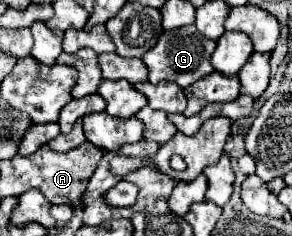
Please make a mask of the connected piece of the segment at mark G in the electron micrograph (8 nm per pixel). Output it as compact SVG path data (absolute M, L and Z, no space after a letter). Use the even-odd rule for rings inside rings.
M195 24L183 26L181 36L177 36L177 32L163 32L163 36L157 40L157 44L151 50L147 50L143 56L143 62L149 68L149 78L153 78L149 82L151 84L175 82L181 88L187 88L195 80L201 80L203 76L207 76L215 70L211 66L213 50L215 50L215 40L207 40L203 34L199 34ZM155 78L165 78L165 80L155 80Z

